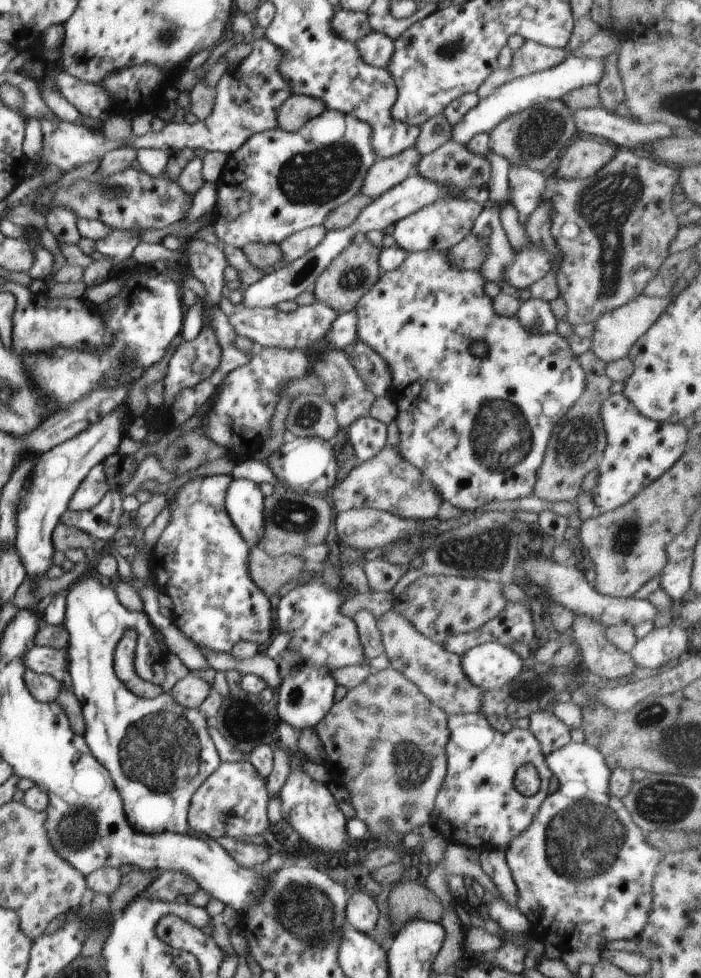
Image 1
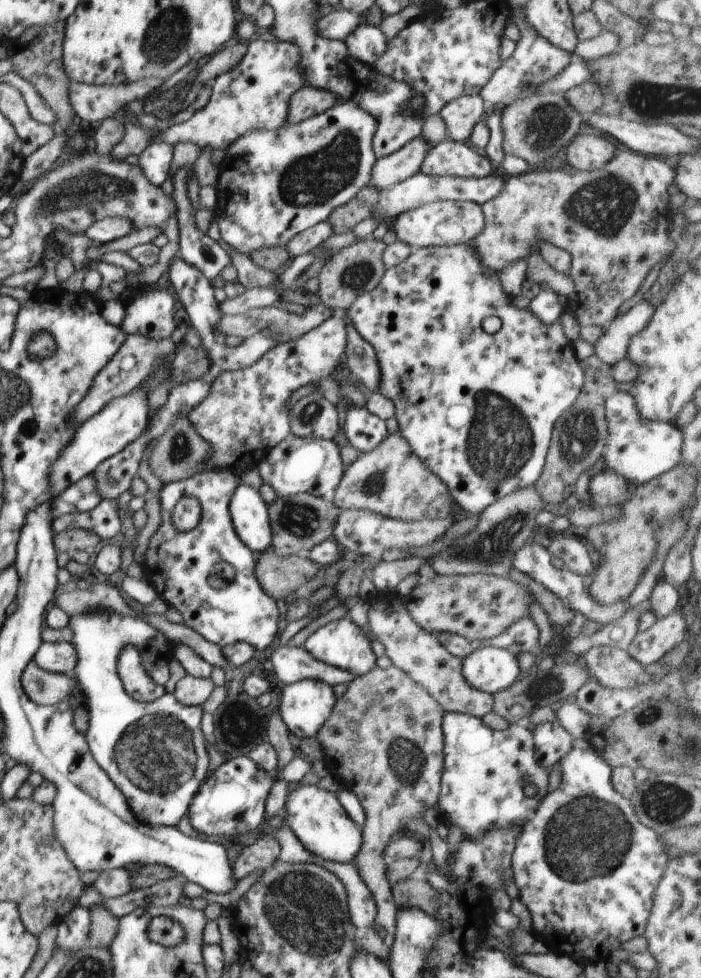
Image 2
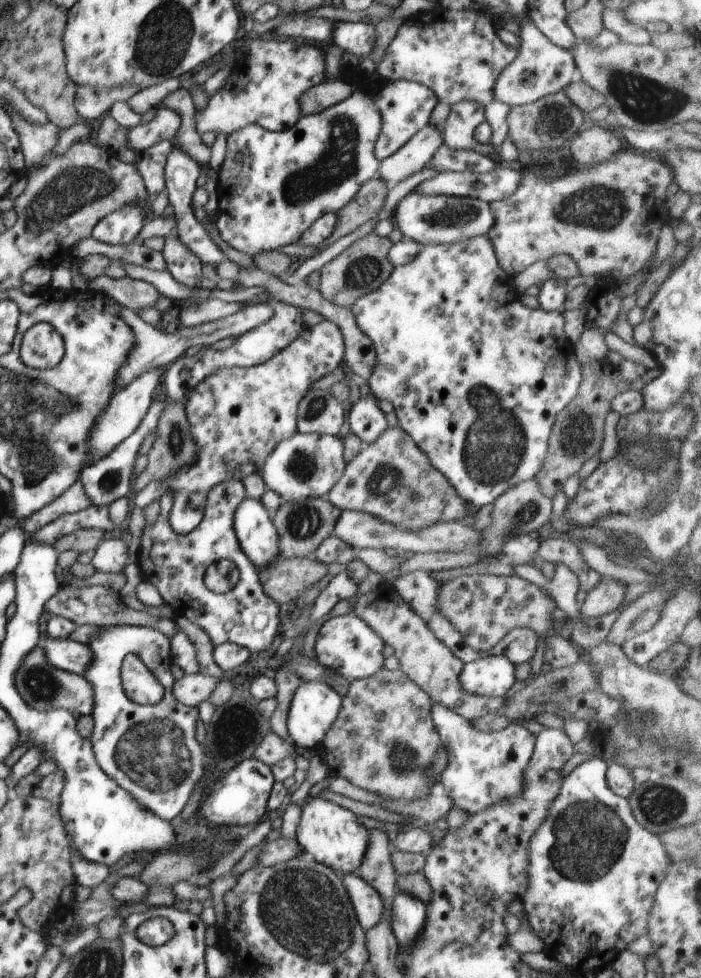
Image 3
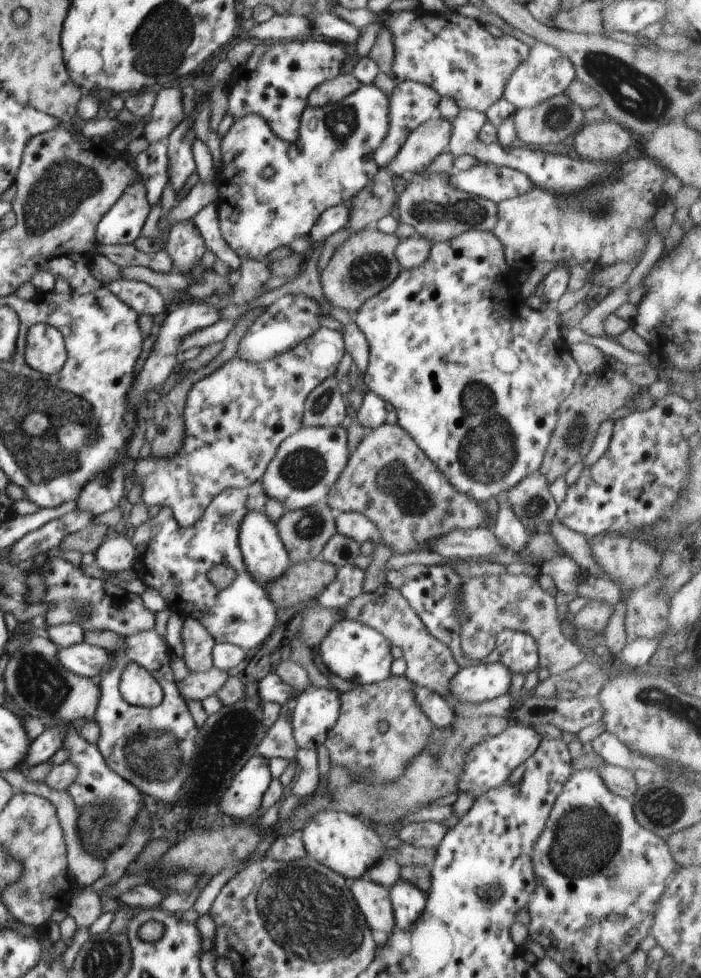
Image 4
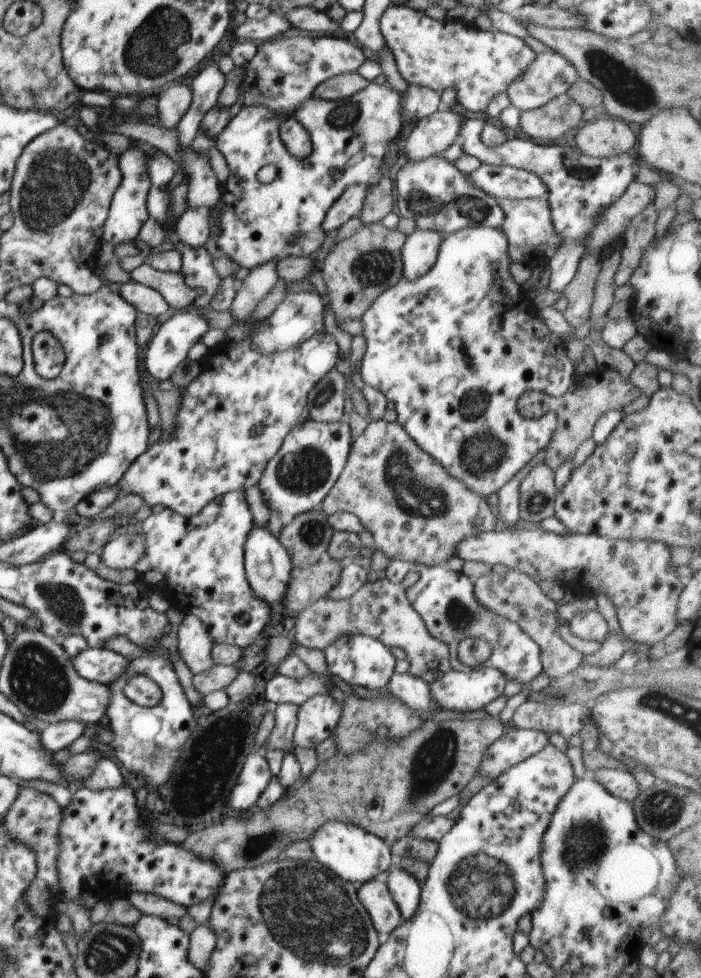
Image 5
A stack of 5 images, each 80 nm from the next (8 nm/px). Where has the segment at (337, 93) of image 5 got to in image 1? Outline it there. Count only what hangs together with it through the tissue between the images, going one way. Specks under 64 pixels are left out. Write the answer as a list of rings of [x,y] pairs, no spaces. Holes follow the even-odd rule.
[[[292,93],[277,110],[278,128],[287,131],[298,130],[311,118],[320,116],[325,110],[325,104],[321,103],[321,100]]]

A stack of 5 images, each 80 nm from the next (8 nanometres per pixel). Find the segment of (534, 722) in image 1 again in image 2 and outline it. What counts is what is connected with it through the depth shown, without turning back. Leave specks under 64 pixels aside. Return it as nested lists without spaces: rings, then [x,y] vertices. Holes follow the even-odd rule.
[[[558,722],[536,725],[533,739],[538,764],[541,764],[548,772],[573,749],[573,736]]]

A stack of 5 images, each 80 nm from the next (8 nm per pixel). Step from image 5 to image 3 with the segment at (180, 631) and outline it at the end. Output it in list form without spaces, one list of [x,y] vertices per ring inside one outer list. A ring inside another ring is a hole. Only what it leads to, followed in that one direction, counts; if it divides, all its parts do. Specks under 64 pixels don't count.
[[[175,617],[174,622],[176,622],[179,630],[183,631],[188,640],[193,644],[199,672],[208,676],[224,678],[223,670],[213,659],[214,644],[208,633],[186,617]]]

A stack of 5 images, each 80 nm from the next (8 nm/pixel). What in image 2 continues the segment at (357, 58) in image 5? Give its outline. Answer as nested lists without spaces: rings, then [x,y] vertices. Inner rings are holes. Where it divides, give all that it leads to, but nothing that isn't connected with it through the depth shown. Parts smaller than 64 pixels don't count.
[[[253,37],[248,42],[247,51],[240,64],[215,78],[213,93],[207,105],[197,110],[188,121],[169,126],[156,137],[151,137],[151,144],[168,143],[174,147],[177,142],[191,141],[200,146],[201,149],[205,146],[211,146],[213,149],[225,148],[227,150],[236,139],[239,139],[248,131],[254,129],[275,131],[284,125],[288,125],[288,109],[291,96],[307,84],[307,76],[301,69],[300,63],[300,47],[296,43],[279,41],[278,39],[262,40]]]

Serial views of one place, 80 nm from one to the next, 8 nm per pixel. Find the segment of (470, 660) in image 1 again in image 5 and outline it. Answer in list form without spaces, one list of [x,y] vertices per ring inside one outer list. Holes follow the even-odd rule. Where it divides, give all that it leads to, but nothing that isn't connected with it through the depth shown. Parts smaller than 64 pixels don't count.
[[[480,666],[476,668],[463,668],[462,670],[452,670],[438,677],[434,683],[429,684],[431,699],[441,709],[454,710],[454,712],[474,712],[482,710],[490,702],[496,700],[504,688],[506,688],[507,678],[503,672],[493,668]]]

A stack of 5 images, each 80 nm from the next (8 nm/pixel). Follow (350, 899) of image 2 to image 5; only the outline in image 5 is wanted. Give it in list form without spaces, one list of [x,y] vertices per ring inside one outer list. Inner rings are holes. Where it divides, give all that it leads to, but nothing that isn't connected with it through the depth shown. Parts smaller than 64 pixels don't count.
[[[382,877],[357,885],[357,897],[370,915],[374,928],[384,942],[391,932],[404,921],[398,905],[392,900],[389,888]]]

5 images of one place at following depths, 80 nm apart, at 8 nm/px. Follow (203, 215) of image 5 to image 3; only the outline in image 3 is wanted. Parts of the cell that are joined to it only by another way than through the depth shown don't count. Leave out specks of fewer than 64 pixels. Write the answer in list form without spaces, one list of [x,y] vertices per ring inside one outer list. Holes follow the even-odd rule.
[[[170,233],[165,237],[163,248],[166,270],[170,272],[174,280],[191,287],[201,287],[202,262],[198,255],[192,254],[190,249],[180,240],[177,234]]]

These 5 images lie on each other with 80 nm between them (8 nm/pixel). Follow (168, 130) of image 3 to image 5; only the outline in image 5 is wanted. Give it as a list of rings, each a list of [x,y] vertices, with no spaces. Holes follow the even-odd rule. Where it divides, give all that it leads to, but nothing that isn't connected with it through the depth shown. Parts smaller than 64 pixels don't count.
[[[171,84],[158,96],[159,125],[176,127],[188,112],[193,101],[193,90],[186,85]]]

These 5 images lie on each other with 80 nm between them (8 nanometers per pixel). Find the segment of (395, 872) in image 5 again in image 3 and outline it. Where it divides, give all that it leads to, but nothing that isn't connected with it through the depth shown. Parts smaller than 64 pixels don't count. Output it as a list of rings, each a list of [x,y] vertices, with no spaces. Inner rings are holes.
[[[397,890],[391,902],[391,925],[400,949],[411,947],[414,940],[421,938],[421,932],[427,925],[426,913],[427,906],[419,898]]]

